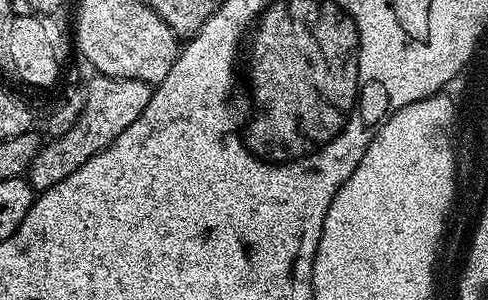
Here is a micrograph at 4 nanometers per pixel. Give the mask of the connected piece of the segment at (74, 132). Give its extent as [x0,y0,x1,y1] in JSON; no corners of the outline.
[29,74,152,192]

